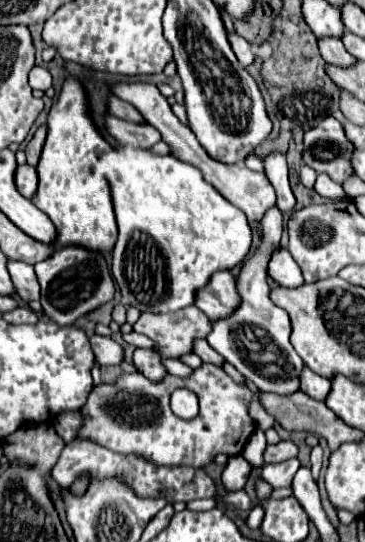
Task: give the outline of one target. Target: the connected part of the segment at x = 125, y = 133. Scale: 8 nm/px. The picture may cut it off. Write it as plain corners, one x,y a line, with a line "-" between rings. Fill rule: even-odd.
106,115
104,125
106,125
106,131
118,143
130,143
130,145
142,147
142,149
148,149
148,147
152,147
154,143
158,143
162,139
158,129
154,129
148,123
130,123
130,121

